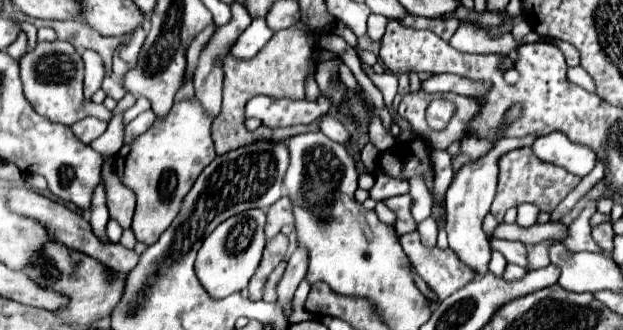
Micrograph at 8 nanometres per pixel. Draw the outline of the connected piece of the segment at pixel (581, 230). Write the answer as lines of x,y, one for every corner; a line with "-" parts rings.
583,210
581,216
569,226
569,236
565,238
565,246
571,252
583,252
583,250
591,250
591,252
599,252
599,246
595,246
593,238
591,238
591,226
589,226
589,218
595,210

